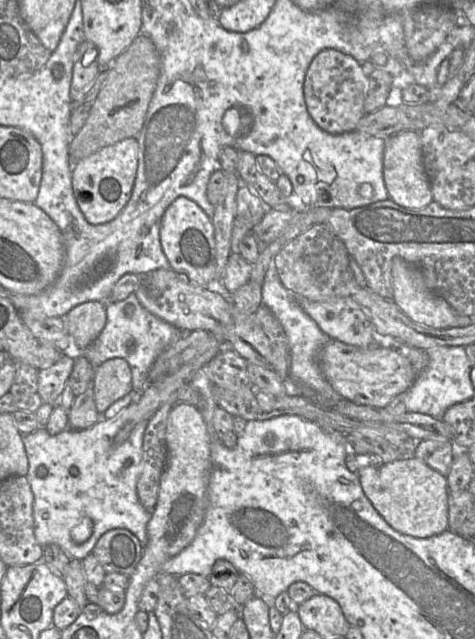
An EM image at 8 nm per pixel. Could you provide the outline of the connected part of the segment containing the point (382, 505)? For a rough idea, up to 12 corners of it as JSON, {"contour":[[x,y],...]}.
{"contour":[[415,457],[358,471],[397,532],[449,527],[447,477]]}

